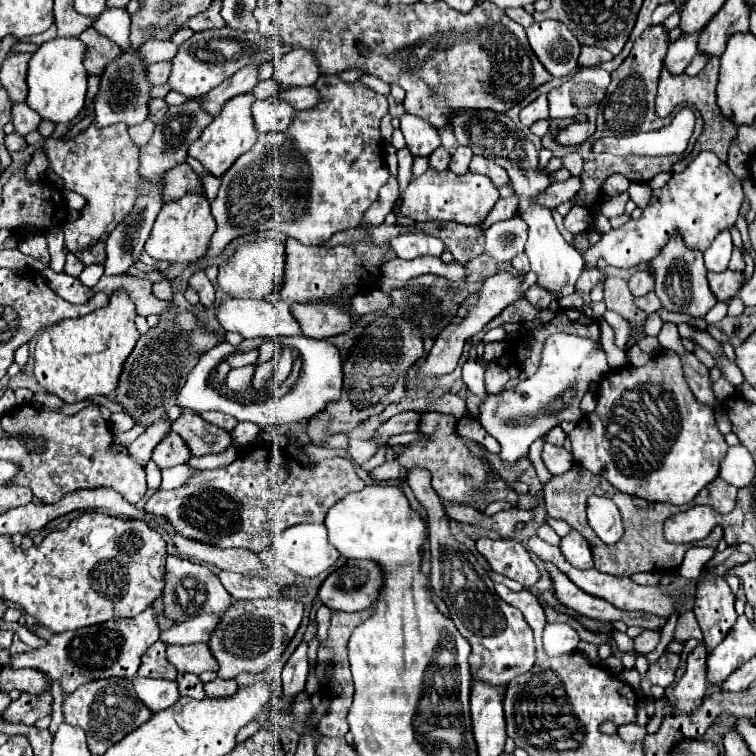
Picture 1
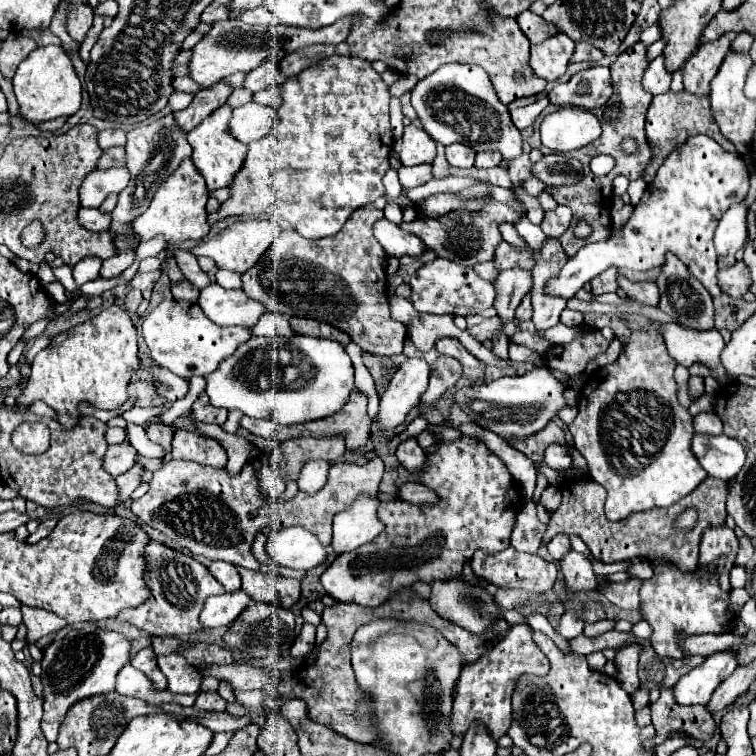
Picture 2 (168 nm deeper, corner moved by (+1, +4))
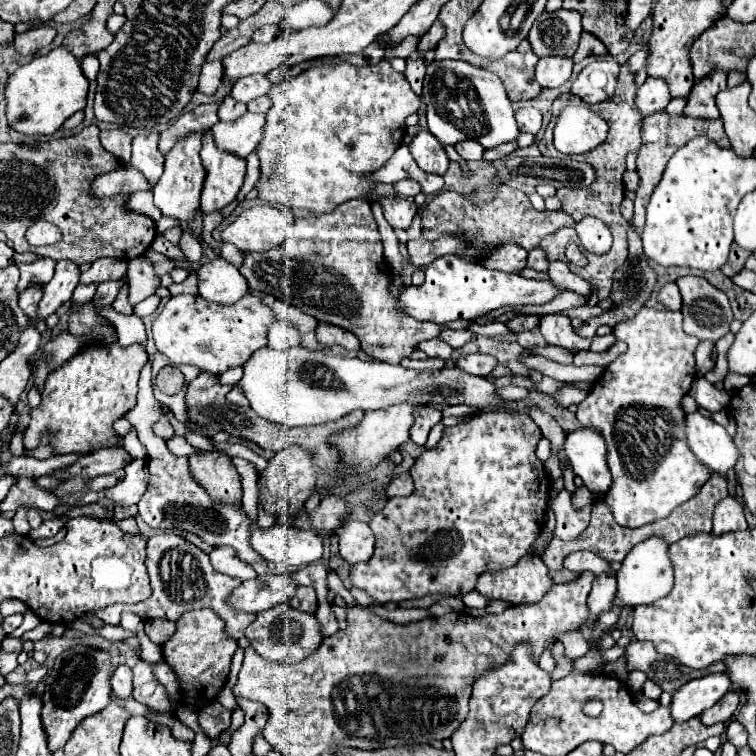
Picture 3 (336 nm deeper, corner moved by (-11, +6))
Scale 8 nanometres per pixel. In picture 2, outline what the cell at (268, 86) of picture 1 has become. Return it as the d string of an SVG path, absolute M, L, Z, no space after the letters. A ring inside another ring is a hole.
M238 87L238 89L232 91L232 95L230 95L230 99L226 103L232 105L232 107L238 107L238 105L244 105L244 103L252 101L252 97L254 97L254 93L250 93L246 87Z

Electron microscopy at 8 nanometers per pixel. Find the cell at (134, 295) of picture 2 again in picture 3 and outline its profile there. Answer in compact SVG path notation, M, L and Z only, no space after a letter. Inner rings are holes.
M144 255L128 261L128 281L132 283L130 295L128 295L132 305L154 295L156 289L160 287L160 277L154 273L152 261L148 261Z

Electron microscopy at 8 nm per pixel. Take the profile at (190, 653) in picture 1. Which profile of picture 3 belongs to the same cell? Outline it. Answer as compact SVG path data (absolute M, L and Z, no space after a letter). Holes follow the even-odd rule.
M152 619L152 621L146 621L144 625L144 633L150 637L150 641L154 641L156 645L164 643L172 633L174 633L174 623L168 621L168 619Z

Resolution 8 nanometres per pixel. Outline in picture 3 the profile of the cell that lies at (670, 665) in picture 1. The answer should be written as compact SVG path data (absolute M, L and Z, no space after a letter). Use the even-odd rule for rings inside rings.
M632 641L626 647L628 657L628 671L640 669L648 675L650 681L662 687L662 691L676 693L684 683L692 679L700 679L708 673L726 673L728 667L724 663L712 663L706 669L692 669L678 663L672 657L664 657L656 653L656 647L648 641Z

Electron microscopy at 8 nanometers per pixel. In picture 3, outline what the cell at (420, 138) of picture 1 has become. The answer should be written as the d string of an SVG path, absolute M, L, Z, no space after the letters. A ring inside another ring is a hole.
M422 129L412 145L410 145L410 153L414 157L414 161L418 163L418 167L426 173L436 173L436 175L444 175L448 169L448 155L442 149L442 143L436 141L436 137L432 137L432 133L428 133L426 129Z

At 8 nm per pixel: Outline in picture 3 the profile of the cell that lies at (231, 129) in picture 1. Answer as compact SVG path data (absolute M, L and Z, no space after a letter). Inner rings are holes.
M204 131L204 145L200 151L200 159L204 163L204 187L200 193L200 213L216 213L230 205L246 175L246 159L232 157L232 153L220 153L216 149L210 131Z

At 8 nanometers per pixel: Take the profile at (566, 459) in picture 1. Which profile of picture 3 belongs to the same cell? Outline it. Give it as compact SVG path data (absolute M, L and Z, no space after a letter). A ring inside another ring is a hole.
M580 427L566 437L566 455L574 473L584 481L592 493L606 493L612 485L610 469L606 463L606 441L598 429Z

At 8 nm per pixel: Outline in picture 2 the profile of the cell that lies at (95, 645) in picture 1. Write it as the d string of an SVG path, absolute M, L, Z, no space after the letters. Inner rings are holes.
M86 623L82 627L70 629L64 637L48 643L42 653L42 685L44 685L44 717L42 717L42 733L48 741L54 741L60 729L62 719L66 717L68 707L72 703L92 697L96 693L108 693L116 687L116 675L124 665L130 663L132 641L126 639L118 631L100 629L96 623Z

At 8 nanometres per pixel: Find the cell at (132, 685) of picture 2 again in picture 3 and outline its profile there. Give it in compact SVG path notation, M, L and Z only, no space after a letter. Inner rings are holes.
M116 665L114 673L112 673L112 691L116 693L116 697L126 699L132 695L132 669L128 669L126 665Z

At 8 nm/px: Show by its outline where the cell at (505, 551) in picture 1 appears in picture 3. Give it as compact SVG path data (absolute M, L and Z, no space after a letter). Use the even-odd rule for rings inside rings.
M528 553L512 569L498 573L482 573L476 591L488 599L500 599L510 605L538 603L552 587L548 569L544 569L538 555Z

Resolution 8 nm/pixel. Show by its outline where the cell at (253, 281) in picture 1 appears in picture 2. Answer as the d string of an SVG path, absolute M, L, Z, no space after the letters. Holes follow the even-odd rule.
M250 219L250 221L236 221L232 223L228 229L224 229L220 235L216 235L214 239L202 241L198 247L192 249L194 255L206 255L210 259L214 259L218 269L228 269L234 273L246 273L248 269L252 269L262 255L266 253L266 249L270 247L270 243L280 235L280 227L276 223L270 221L258 221L258 219Z

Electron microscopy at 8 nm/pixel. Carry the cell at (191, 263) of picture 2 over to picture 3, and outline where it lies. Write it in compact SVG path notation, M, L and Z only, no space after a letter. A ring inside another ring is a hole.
M182 231L182 237L180 237L178 247L182 249L182 253L184 253L184 257L186 257L188 261L200 263L200 257L202 257L202 247L200 247L198 239L196 239L190 231Z

